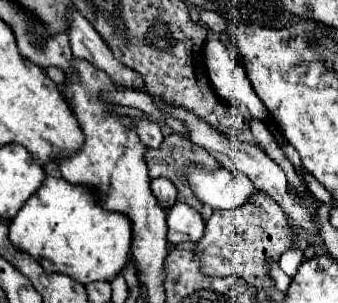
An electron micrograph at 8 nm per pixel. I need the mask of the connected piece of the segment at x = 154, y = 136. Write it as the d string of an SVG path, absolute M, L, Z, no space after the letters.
M135 119L135 129L139 133L139 137L143 137L143 141L151 147L151 149L157 149L163 141L163 133L159 129L157 123L153 121L141 121L141 119Z

